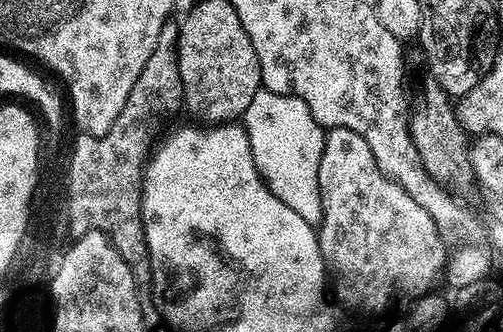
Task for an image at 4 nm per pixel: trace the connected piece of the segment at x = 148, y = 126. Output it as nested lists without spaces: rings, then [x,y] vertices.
[[[167,23],[163,27],[163,31],[159,35],[159,43],[155,47],[155,51],[151,51],[151,59],[147,59],[147,63],[143,67],[143,71],[139,71],[139,79],[135,79],[135,87],[131,87],[131,95],[127,95],[127,103],[123,107],[123,111],[119,111],[119,119],[115,119],[115,123],[103,135],[96,137],[90,133],[81,133],[78,141],[73,145],[73,154],[69,157],[69,173],[67,169],[67,209],[73,212],[73,217],[77,221],[85,224],[84,228],[89,231],[105,233],[107,239],[115,247],[115,251],[119,251],[119,255],[123,255],[123,259],[127,263],[127,267],[131,267],[133,278],[137,281],[138,286],[145,287],[153,280],[153,273],[149,269],[149,252],[147,251],[147,243],[145,242],[145,228],[141,222],[141,176],[145,174],[145,166],[151,156],[151,150],[154,148],[155,140],[153,136],[157,133],[157,120],[164,113],[173,113],[183,105],[183,83],[179,79],[179,63],[177,62],[177,25]]]

